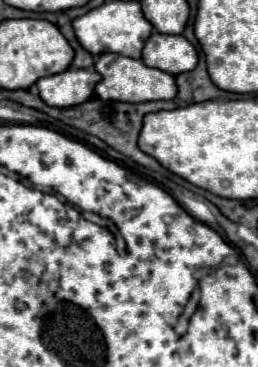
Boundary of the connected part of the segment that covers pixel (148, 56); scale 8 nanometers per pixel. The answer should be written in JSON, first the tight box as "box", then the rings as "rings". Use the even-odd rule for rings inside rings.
{"box":[142,32,198,76],"rings":[[[154,32],[146,40],[146,46],[142,50],[142,62],[146,66],[176,76],[196,68],[198,52],[184,36],[166,36]]]}

